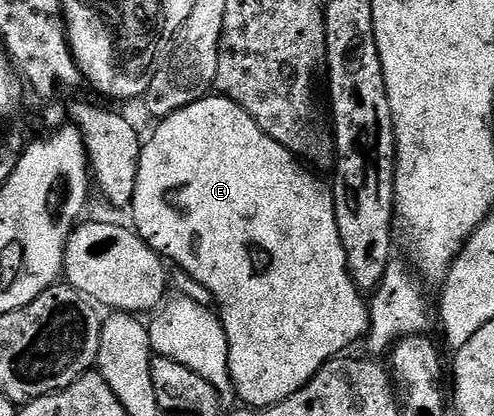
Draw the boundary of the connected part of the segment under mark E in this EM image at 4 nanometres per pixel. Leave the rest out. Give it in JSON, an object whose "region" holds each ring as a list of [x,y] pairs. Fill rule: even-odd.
{"region":[[[210,94],[208,97],[202,100],[195,101],[194,104],[187,105],[186,108],[179,109],[178,112],[172,113],[170,116],[161,119],[157,124],[157,128],[153,132],[152,136],[141,145],[140,147],[140,163],[138,164],[138,185],[134,188],[134,200],[130,207],[130,215],[132,214],[131,225],[134,227],[140,239],[142,239],[146,245],[151,246],[162,258],[167,261],[171,260],[178,264],[178,268],[183,272],[194,278],[196,282],[206,287],[213,296],[213,301],[218,307],[218,313],[220,315],[220,321],[224,324],[224,331],[226,332],[226,340],[228,341],[228,353],[233,355],[230,360],[230,376],[232,377],[232,383],[236,385],[236,393],[241,399],[248,398],[251,394],[257,394],[258,397],[264,398],[268,393],[273,390],[276,396],[283,396],[289,393],[290,387],[295,388],[305,382],[309,382],[310,379],[316,375],[316,372],[324,367],[325,362],[333,361],[344,349],[347,348],[351,342],[356,342],[365,337],[368,333],[368,324],[370,321],[370,306],[366,301],[365,295],[358,289],[352,282],[351,276],[348,274],[348,265],[346,264],[346,252],[342,248],[340,243],[340,237],[338,236],[338,224],[335,204],[335,193],[333,189],[328,187],[316,177],[312,176],[308,172],[302,170],[303,165],[296,155],[289,152],[284,145],[278,144],[272,137],[267,136],[262,132],[257,122],[250,116],[248,112],[241,108],[240,105],[234,104],[233,101],[221,94]]]}

